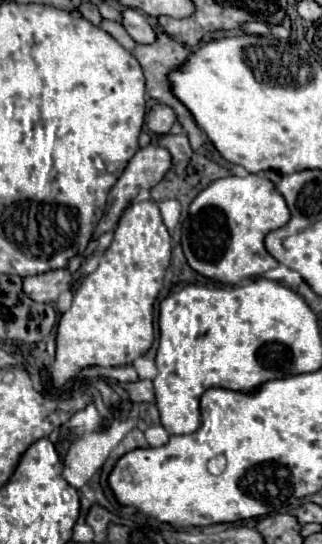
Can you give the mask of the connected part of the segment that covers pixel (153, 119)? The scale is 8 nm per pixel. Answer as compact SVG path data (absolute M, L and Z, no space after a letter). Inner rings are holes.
M154 104L152 110L146 114L146 126L154 134L168 134L174 122L176 122L176 114L166 104Z

